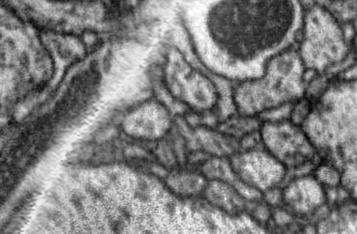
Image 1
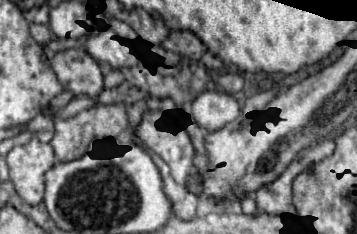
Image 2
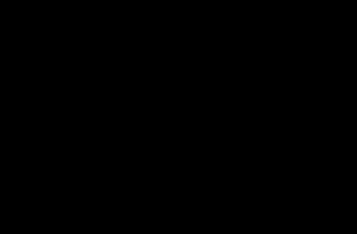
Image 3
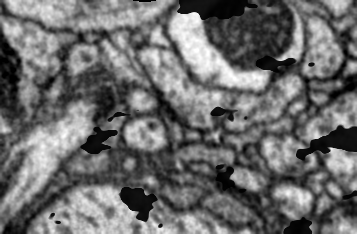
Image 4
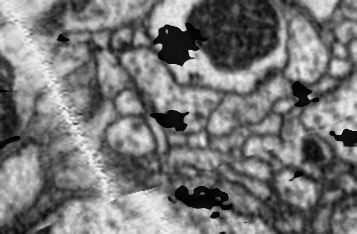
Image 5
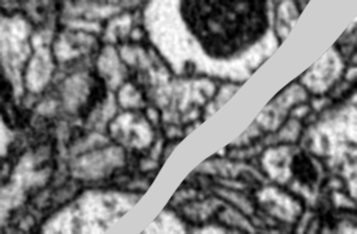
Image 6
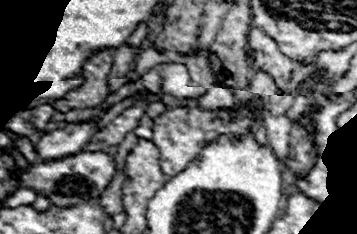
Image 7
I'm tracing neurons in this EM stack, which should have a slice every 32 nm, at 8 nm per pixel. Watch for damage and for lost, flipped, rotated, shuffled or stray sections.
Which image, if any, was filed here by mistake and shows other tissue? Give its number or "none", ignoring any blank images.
none

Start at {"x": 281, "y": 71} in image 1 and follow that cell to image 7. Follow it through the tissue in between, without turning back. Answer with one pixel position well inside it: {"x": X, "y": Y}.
{"x": 144, "y": 177}

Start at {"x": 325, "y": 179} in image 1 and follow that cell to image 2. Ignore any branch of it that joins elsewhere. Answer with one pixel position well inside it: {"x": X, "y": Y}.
{"x": 41, "y": 35}

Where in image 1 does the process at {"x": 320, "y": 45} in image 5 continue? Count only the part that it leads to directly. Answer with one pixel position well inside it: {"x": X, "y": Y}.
{"x": 323, "y": 45}

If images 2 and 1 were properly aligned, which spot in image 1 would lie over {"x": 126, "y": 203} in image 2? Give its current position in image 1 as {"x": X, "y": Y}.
{"x": 223, "y": 21}

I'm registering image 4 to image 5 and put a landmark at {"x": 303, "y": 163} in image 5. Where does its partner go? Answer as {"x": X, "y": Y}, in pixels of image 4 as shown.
{"x": 293, "y": 174}

